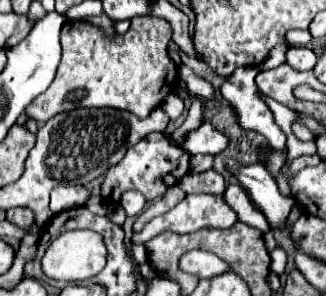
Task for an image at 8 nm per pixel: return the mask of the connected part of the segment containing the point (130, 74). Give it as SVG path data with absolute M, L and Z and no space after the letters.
M154 16L132 18L126 34L108 40L84 20L68 20L62 28L62 62L54 82L28 108L28 118L50 120L72 108L118 108L146 118L174 90L178 66L168 56L172 28L168 20Z

